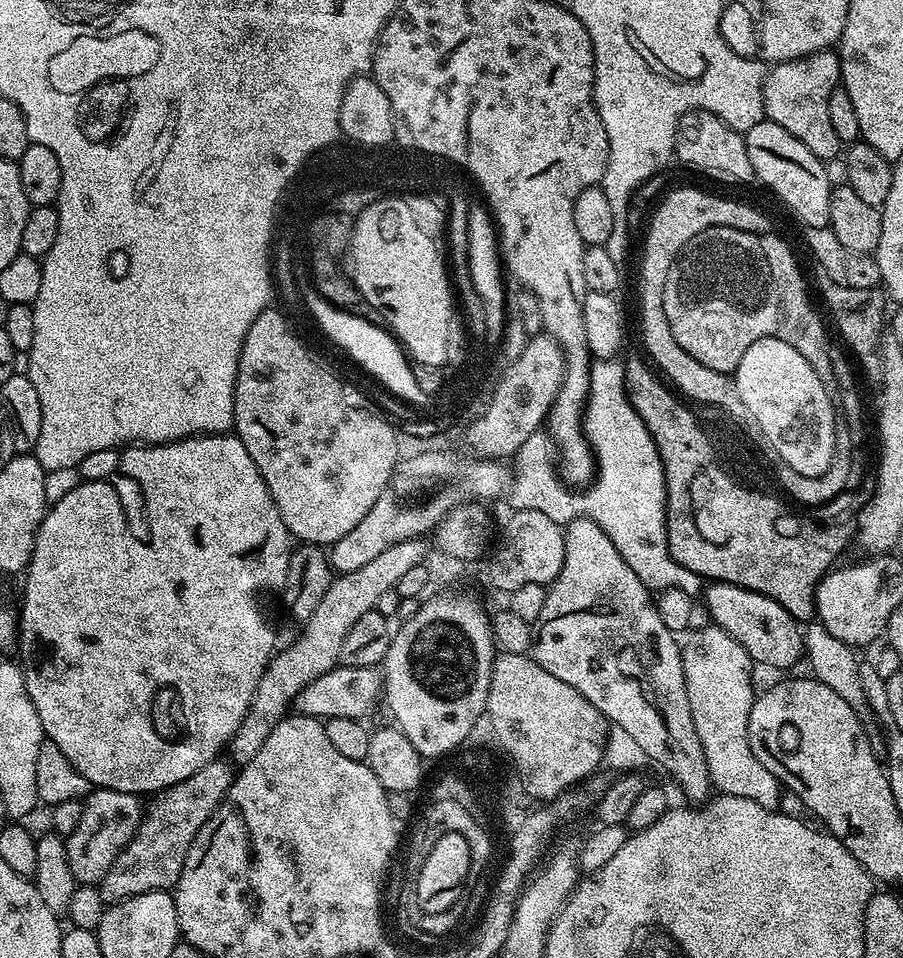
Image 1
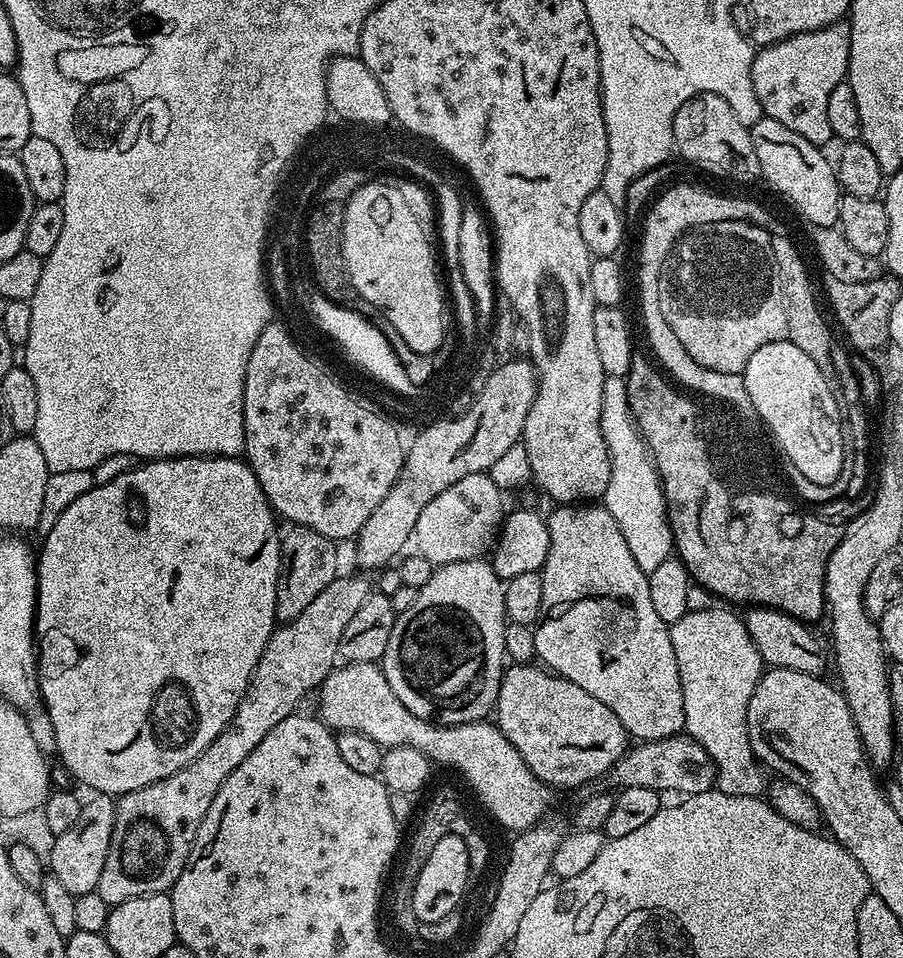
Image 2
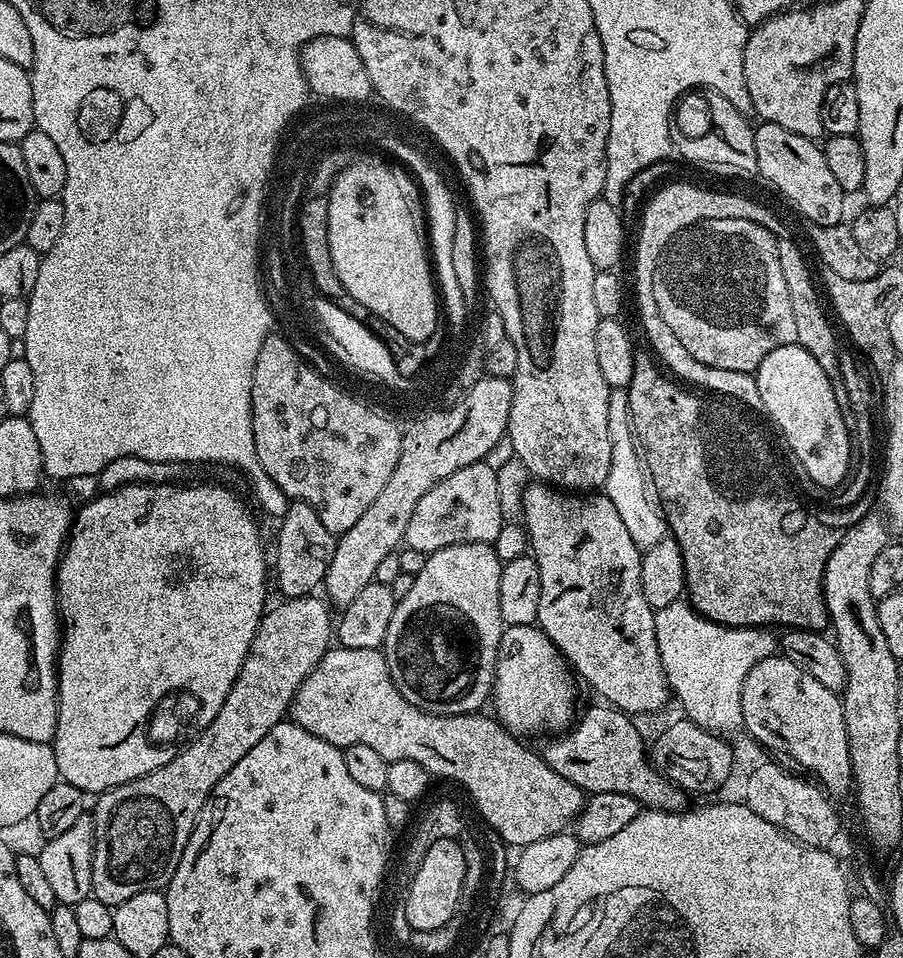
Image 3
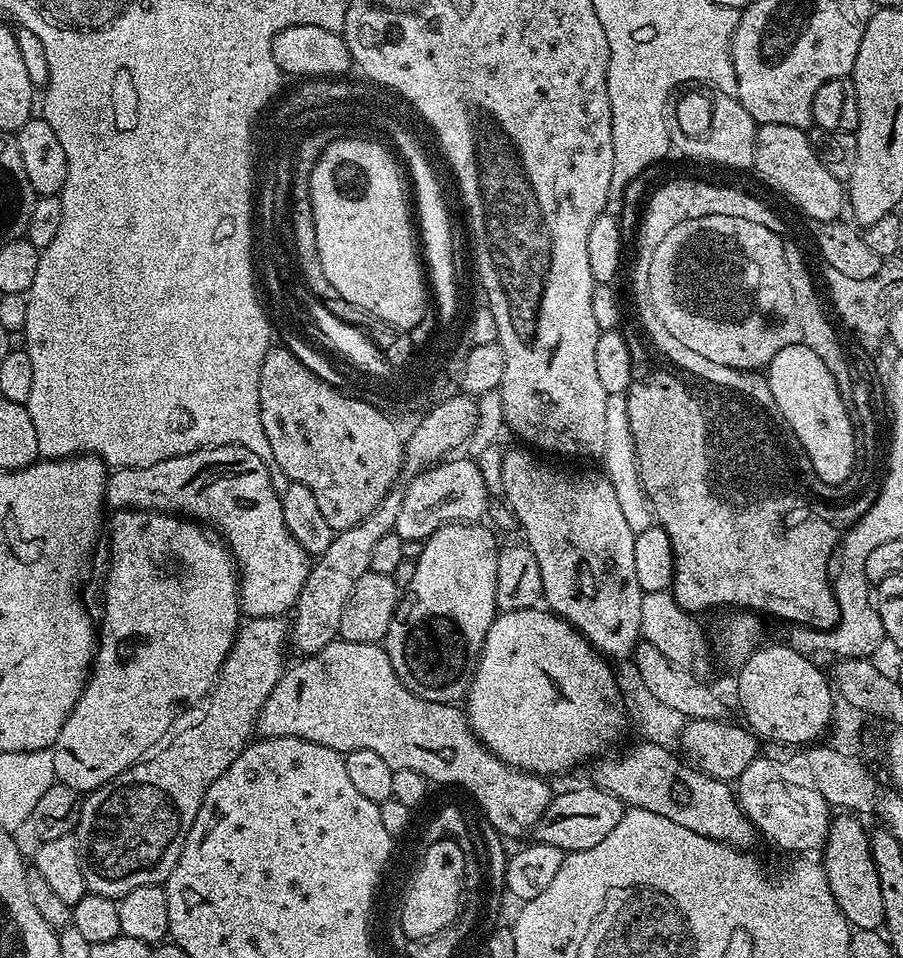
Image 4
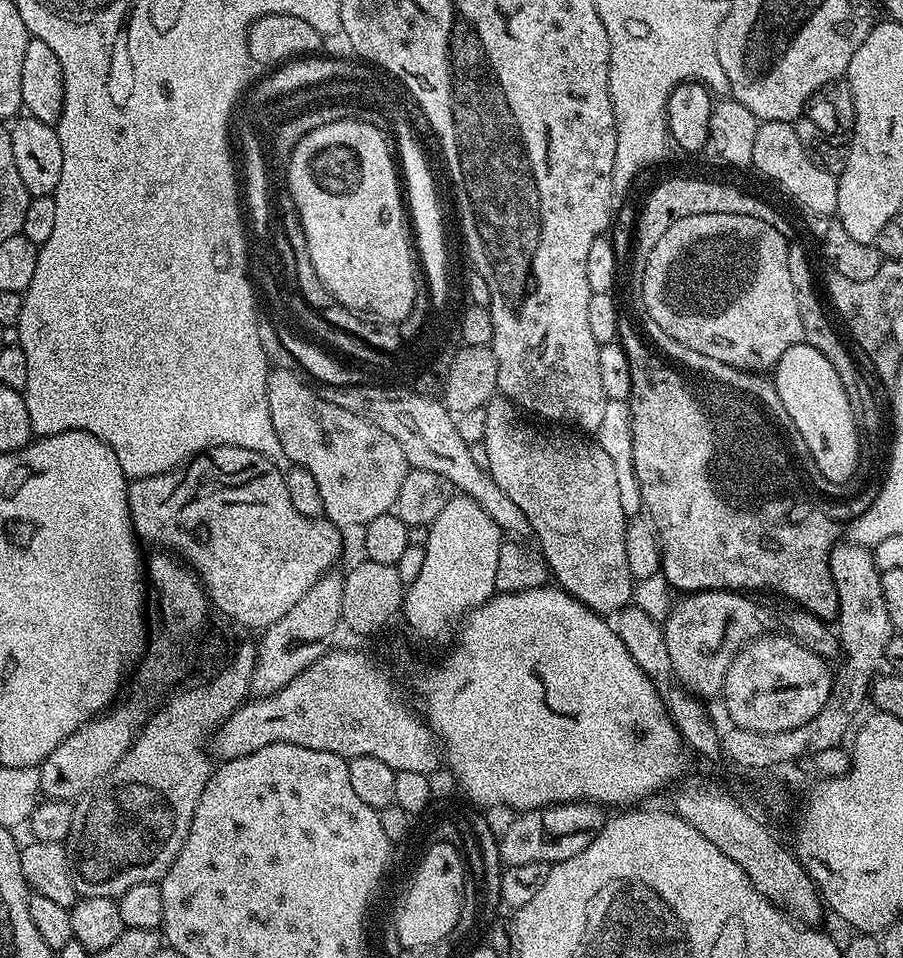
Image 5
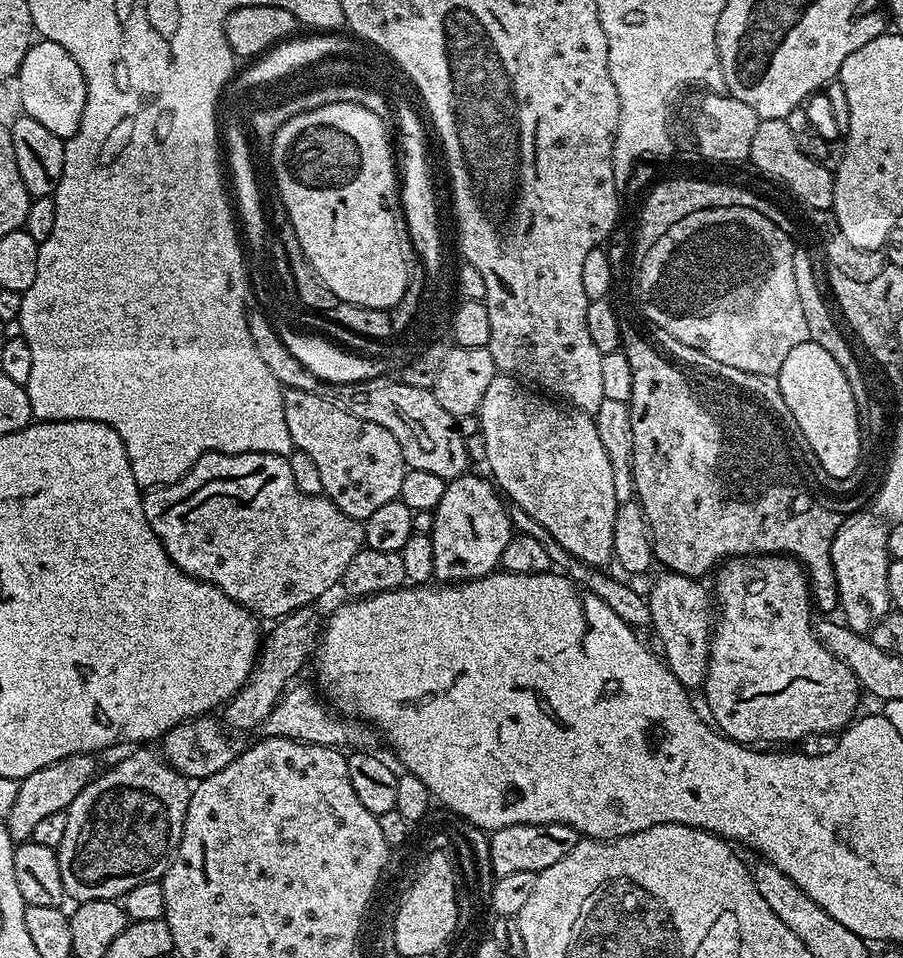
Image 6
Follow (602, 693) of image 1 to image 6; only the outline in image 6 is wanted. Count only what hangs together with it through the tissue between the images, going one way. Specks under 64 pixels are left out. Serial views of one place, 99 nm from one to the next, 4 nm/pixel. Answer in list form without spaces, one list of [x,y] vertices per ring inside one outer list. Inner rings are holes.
[[[497,374],[494,382],[490,382],[486,395],[482,397],[478,417],[479,432],[486,438],[483,459],[488,462],[497,489],[509,501],[512,499],[515,507],[540,522],[574,558],[597,566],[607,565],[607,560],[613,559],[614,514],[618,501],[614,494],[614,470],[610,470],[610,458],[606,458],[602,438],[598,438],[595,419],[589,413],[565,406],[507,374]]]

